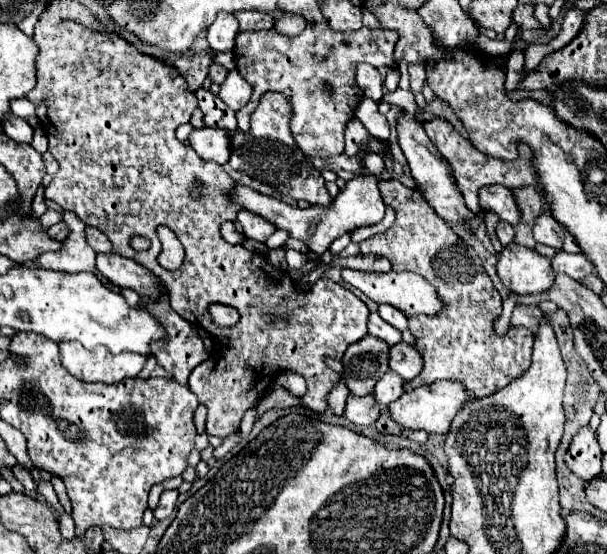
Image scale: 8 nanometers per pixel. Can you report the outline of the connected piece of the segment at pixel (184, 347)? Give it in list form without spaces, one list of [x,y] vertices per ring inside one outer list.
[[[141,297],[139,299],[139,307],[143,309],[151,309],[151,313],[155,313],[155,317],[159,317],[159,323],[163,325],[163,329],[167,329],[167,341],[155,341],[155,345],[151,345],[151,351],[153,351],[153,357],[157,359],[157,363],[169,371],[173,375],[173,379],[181,385],[187,385],[187,377],[189,373],[199,365],[203,363],[209,353],[205,351],[205,345],[197,333],[197,327],[193,327],[189,321],[185,321],[183,317],[179,317],[171,305],[169,305],[169,297],[163,297],[163,301],[147,301],[147,297]]]

